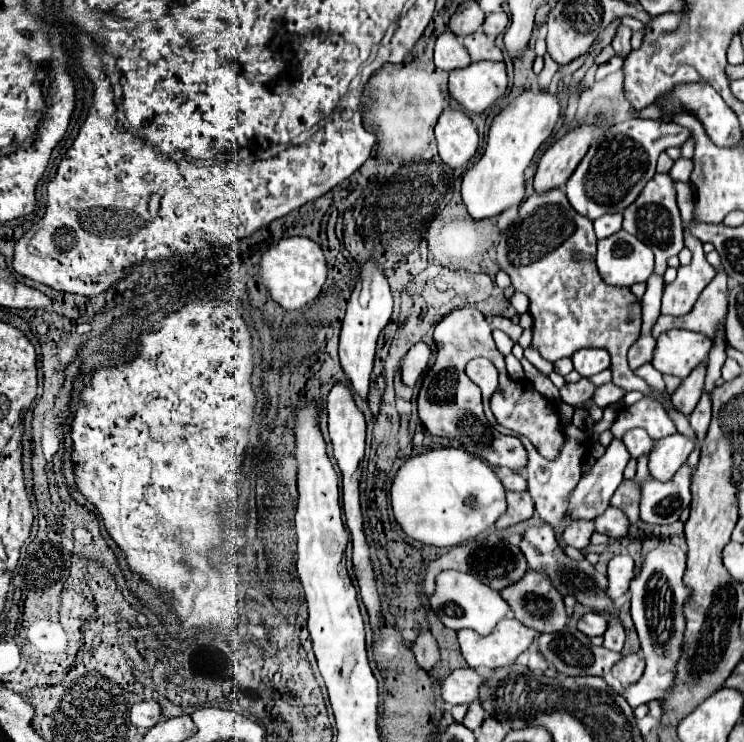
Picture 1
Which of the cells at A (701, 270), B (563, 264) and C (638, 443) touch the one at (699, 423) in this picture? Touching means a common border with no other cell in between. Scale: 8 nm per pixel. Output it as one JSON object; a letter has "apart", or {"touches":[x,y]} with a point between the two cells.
{"A":"apart","B":{"touches":[693,429]},"C":"apart"}

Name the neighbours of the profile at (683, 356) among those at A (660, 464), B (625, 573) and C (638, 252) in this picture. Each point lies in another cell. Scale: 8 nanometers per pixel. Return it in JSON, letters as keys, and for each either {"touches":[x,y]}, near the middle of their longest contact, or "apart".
{"A":"apart","B":"apart","C":"apart"}

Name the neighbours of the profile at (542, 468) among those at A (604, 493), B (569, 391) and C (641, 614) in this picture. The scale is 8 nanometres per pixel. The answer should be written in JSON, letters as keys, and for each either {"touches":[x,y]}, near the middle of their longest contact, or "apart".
{"A":{"touches":[571,493]},"B":"apart","C":"apart"}

